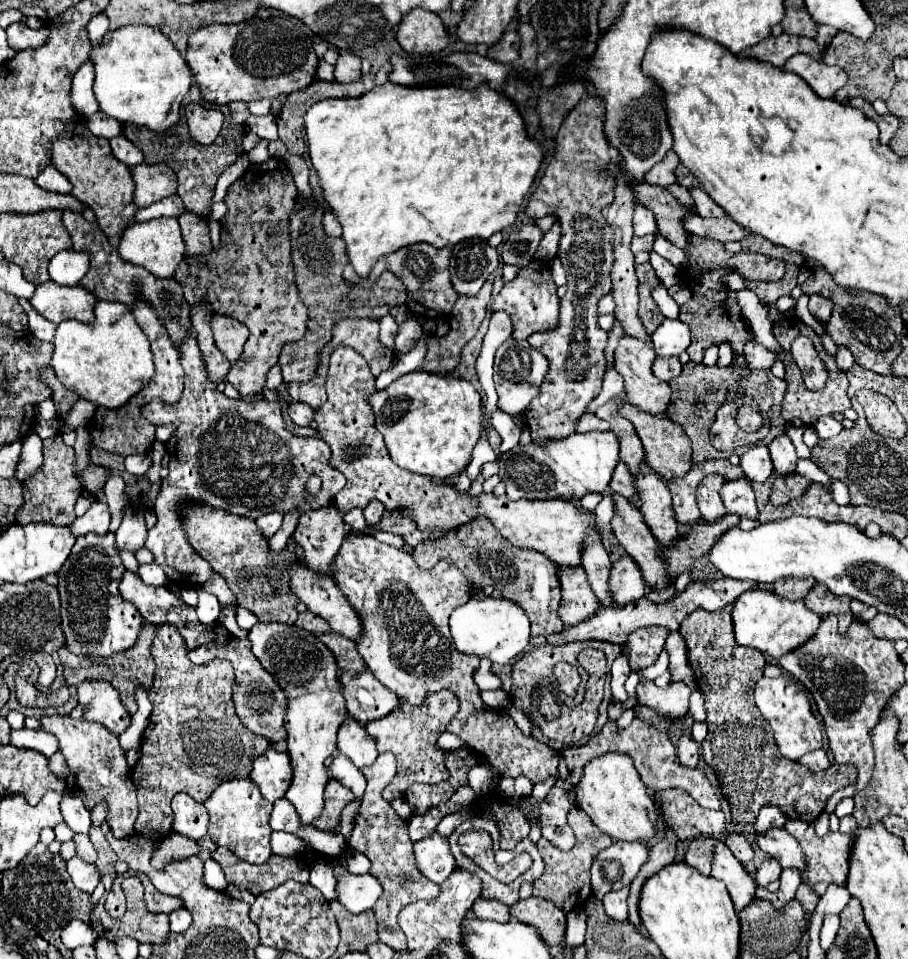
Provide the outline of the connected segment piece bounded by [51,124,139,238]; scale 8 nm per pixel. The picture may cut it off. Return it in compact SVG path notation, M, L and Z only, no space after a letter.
M77 124L77 132L73 134L75 136L63 136L53 144L51 164L55 164L57 170L69 178L73 184L71 194L95 212L101 230L109 238L123 236L123 232L135 222L135 212L139 210L133 202L135 182L131 178L131 168L111 154L107 138L93 136L83 124Z

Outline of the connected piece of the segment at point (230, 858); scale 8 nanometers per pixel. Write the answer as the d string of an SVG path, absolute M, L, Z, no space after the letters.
M217 848L211 854L211 858L219 860L229 884L249 890L255 896L273 890L287 880L297 880L301 884L309 882L309 866L295 856L287 858L287 856L271 854L265 864L257 866L235 858L235 854L231 854L229 850Z

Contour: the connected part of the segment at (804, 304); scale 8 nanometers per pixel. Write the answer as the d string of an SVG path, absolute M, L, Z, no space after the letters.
M801 296L799 300L797 300L797 318L801 318L803 322L807 322L811 328L813 328L813 332L819 336L819 338L823 338L823 326L817 322L817 318L813 318L813 314L809 312L808 309L808 296Z

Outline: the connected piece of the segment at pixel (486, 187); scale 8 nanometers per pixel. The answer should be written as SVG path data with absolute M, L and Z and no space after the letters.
M387 82L385 86L373 88L367 94L359 98L325 98L315 102L307 114L305 114L305 130L307 130L307 142L309 142L309 158L313 168L319 176L319 186L323 190L323 200L331 208L331 212L337 216L341 228L343 228L343 240L347 246L347 256L353 266L353 270L367 278L377 264L377 260L385 254L397 252L399 248L405 248L409 244L427 242L433 248L443 246L455 246L457 242L463 242L467 238L483 238L487 240L493 232L501 232L509 228L517 218L517 206L521 206L525 194L529 192L533 178L543 162L543 148L527 138L525 124L513 106L511 100L503 98L499 92L491 90L487 84L481 84L475 90L463 90L457 86L435 86L435 88L419 88L419 86L403 86Z

